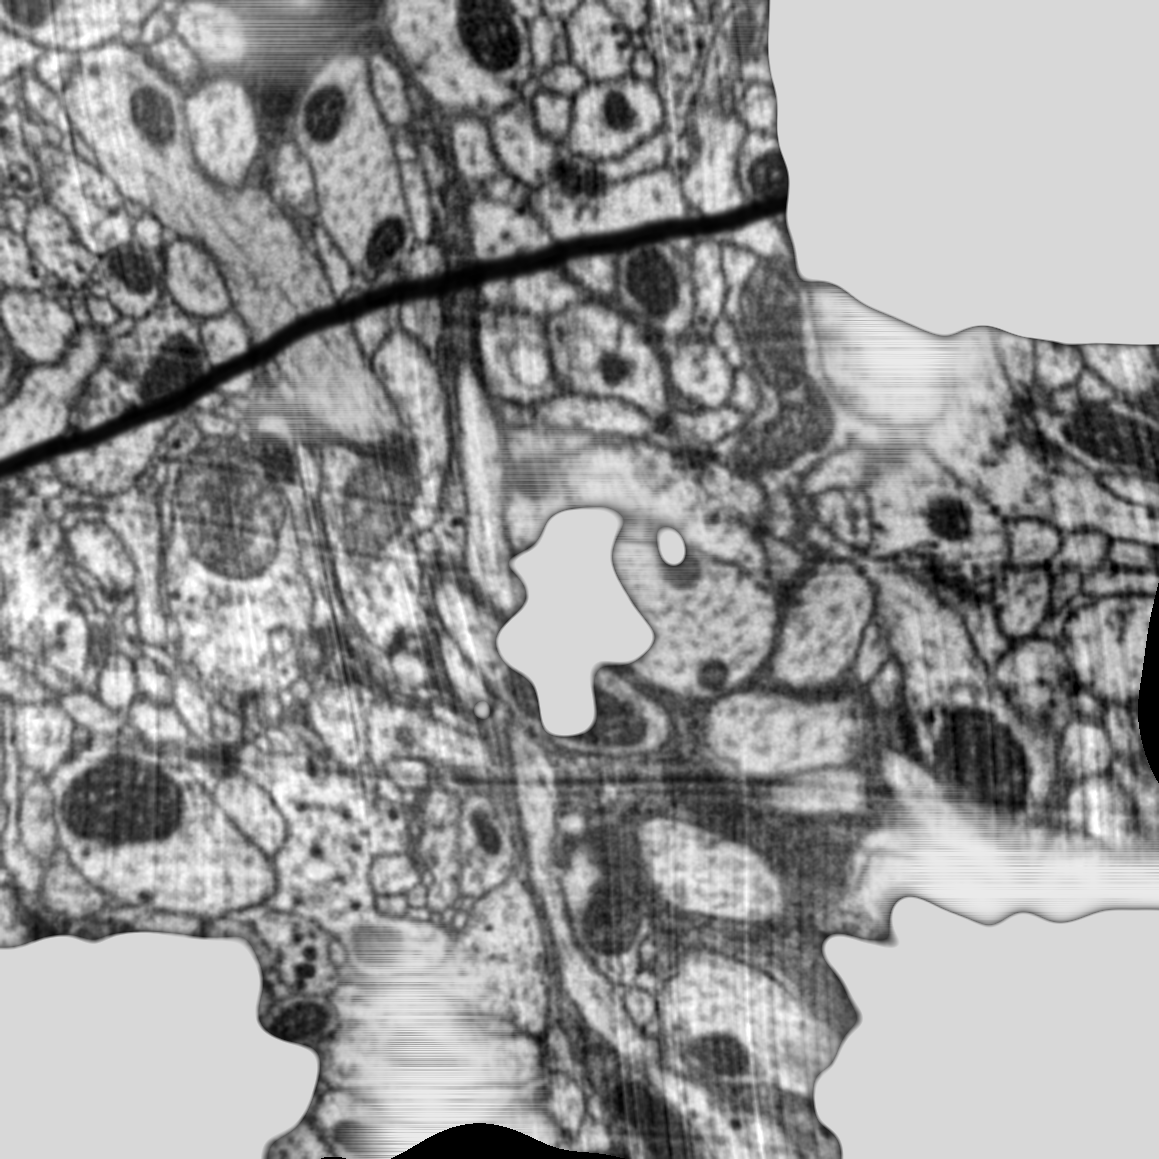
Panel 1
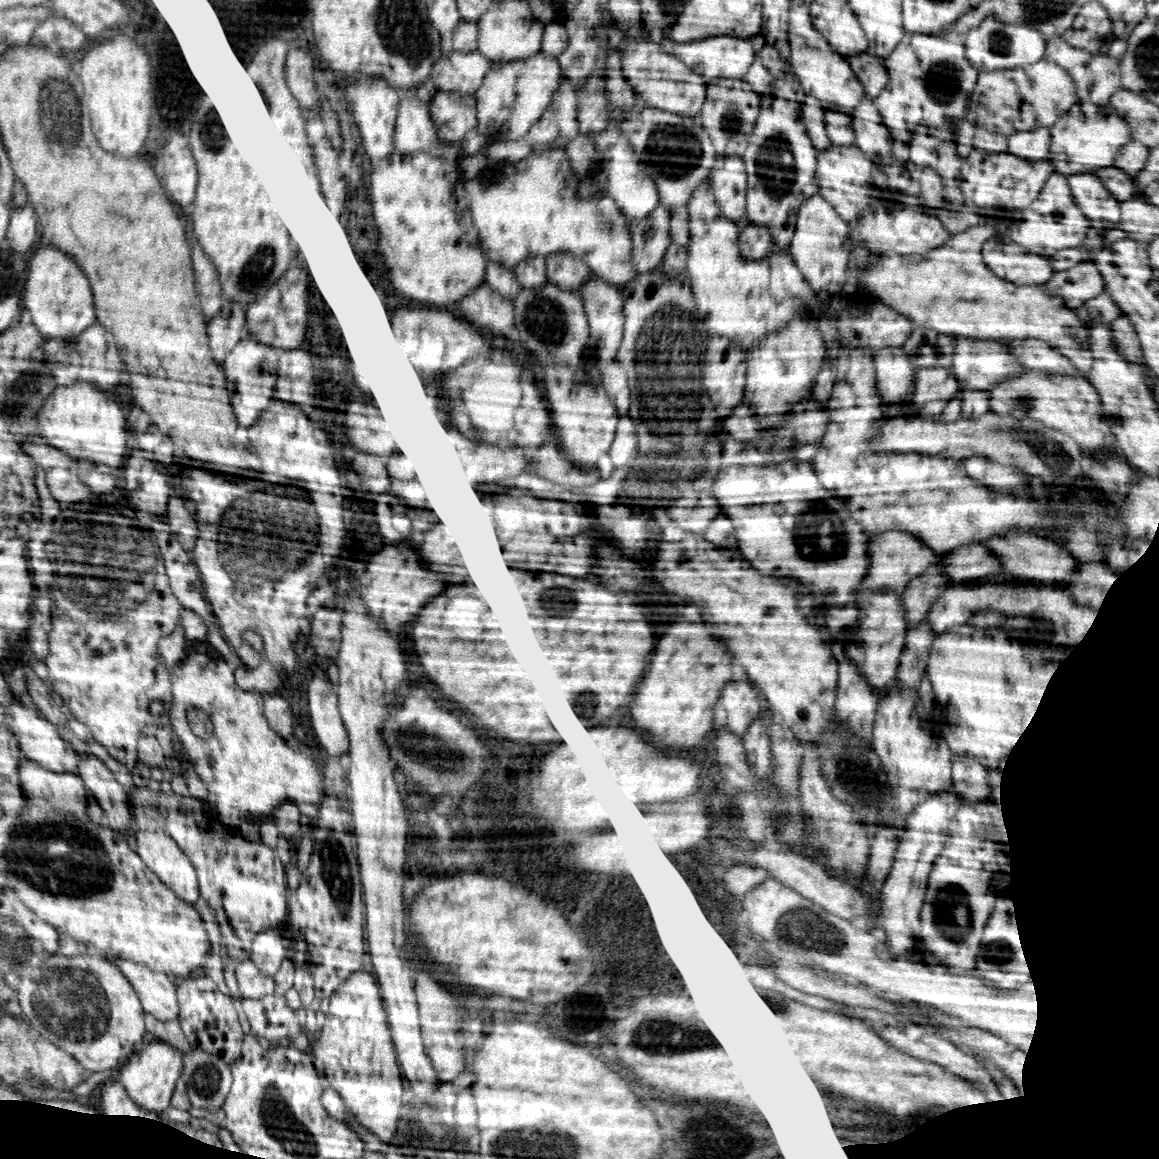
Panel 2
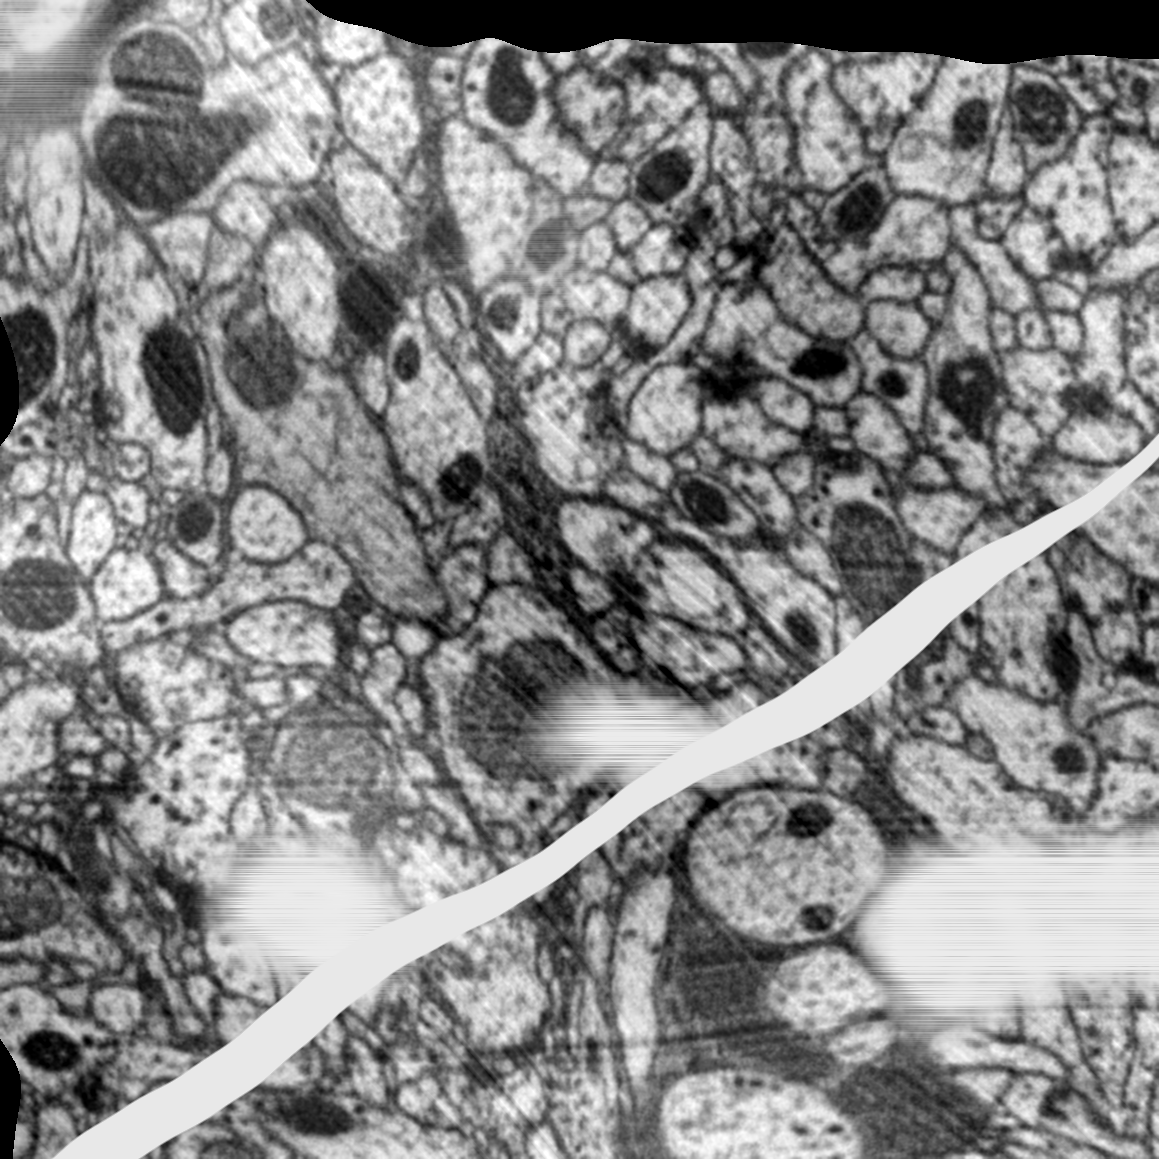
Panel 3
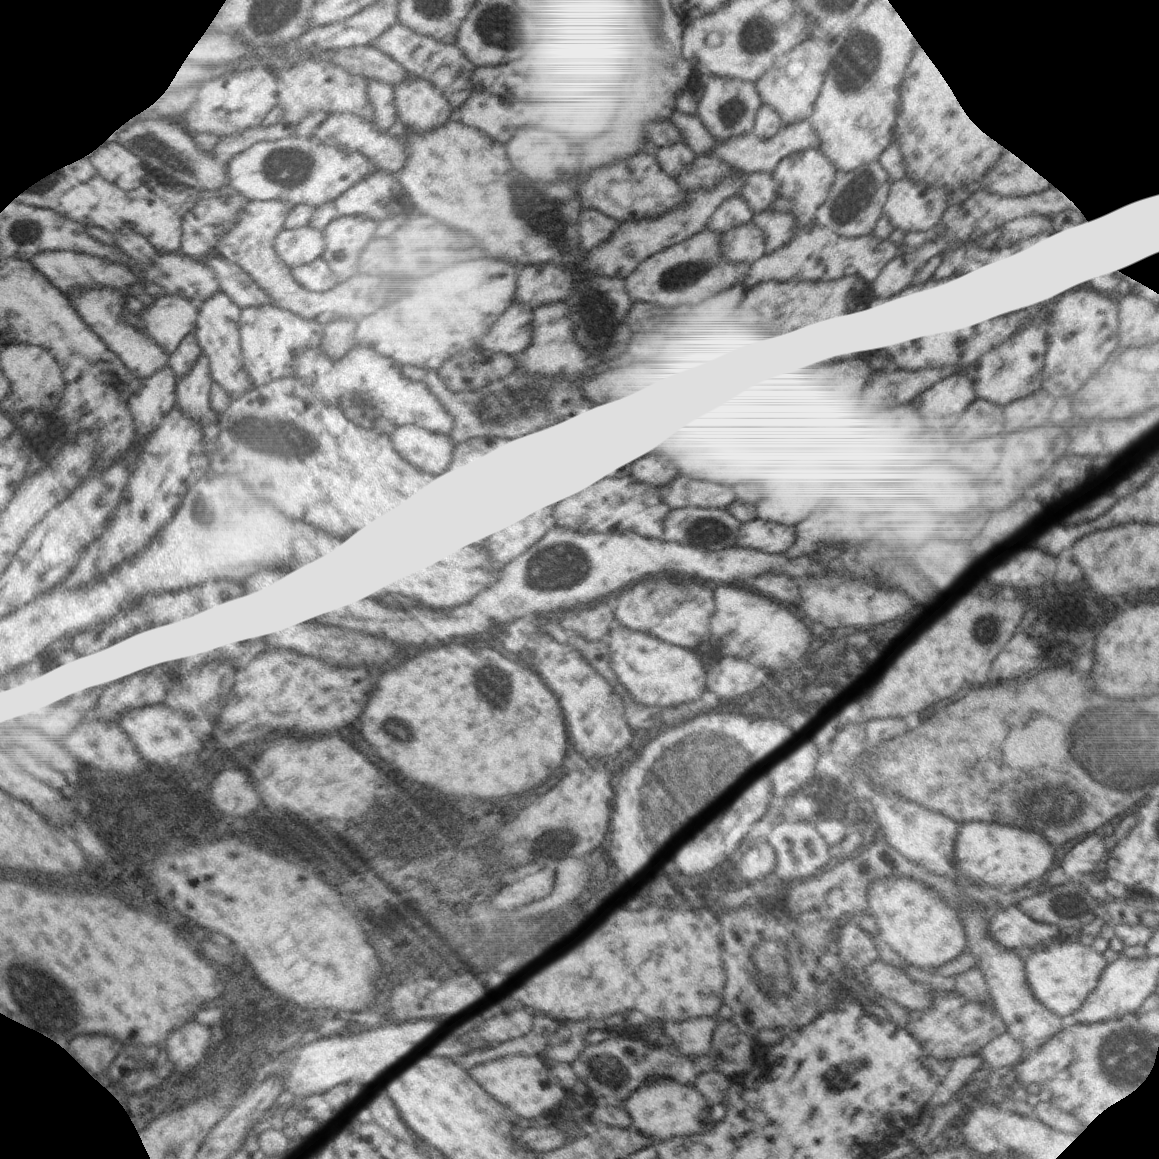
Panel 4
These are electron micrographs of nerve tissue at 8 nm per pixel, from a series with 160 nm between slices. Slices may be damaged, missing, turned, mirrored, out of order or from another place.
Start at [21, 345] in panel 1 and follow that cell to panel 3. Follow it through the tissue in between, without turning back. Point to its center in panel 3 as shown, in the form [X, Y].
[126, 586]

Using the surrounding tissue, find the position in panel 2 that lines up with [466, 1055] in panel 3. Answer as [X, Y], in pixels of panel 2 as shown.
[208, 823]

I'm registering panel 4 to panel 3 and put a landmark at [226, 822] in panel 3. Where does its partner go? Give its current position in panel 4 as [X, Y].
[805, 1079]

